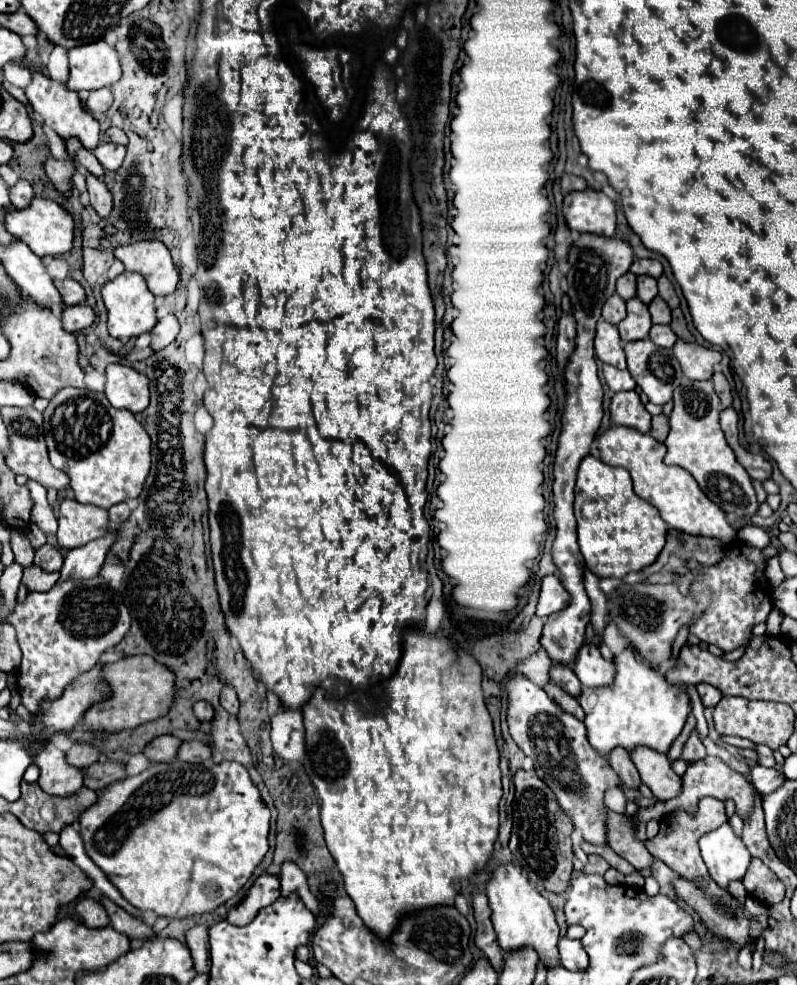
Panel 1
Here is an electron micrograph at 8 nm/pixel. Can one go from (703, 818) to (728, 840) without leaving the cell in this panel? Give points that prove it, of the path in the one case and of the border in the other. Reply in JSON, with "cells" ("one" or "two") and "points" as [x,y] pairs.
{"cells":"two","points":[[709,876],[708,868],[701,856],[698,841],[702,835],[708,834],[710,831],[720,827],[720,825],[729,822]]}

